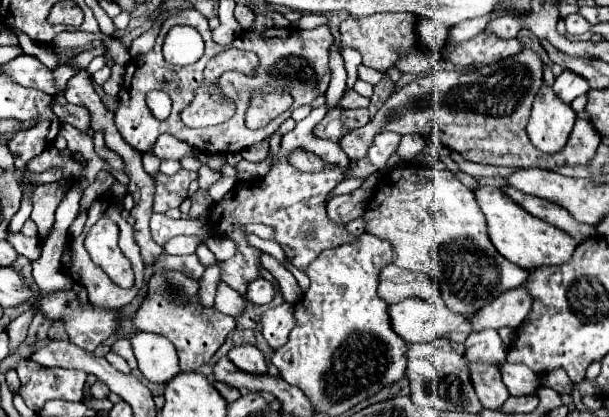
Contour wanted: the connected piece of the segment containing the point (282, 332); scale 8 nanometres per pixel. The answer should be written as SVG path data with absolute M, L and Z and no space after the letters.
M283 303L279 307L267 309L261 315L261 323L263 323L263 337L267 339L271 349L279 349L281 345L285 345L289 331L297 325L295 315L293 315L293 305Z

